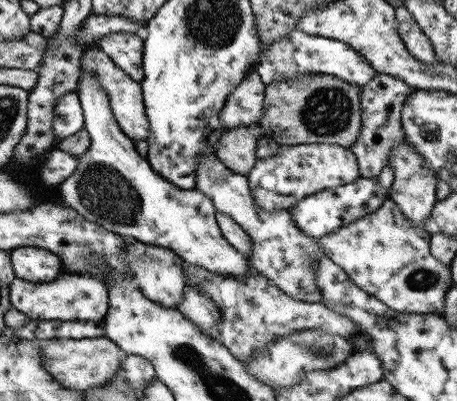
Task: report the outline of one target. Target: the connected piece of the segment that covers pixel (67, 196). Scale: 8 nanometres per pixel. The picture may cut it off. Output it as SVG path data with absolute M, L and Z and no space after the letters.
M81 75L76 92L85 114L90 148L78 156L76 171L57 185L53 202L74 209L113 233L170 249L185 264L198 265L229 278L241 279L249 274L250 261L226 240L211 198L197 188L179 189L151 169L148 159L136 150L134 141L121 131L99 79Z

